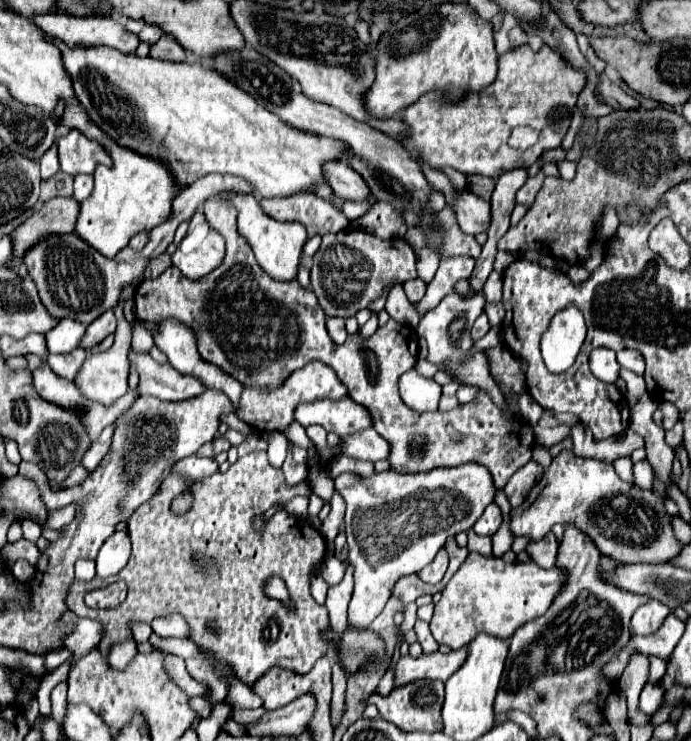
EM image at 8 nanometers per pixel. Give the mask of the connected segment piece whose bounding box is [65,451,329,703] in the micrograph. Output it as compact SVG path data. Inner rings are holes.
M255 451L245 457L241 457L227 473L213 473L209 477L203 477L201 481L193 483L193 505L187 513L173 513L171 501L177 497L177 473L171 473L157 493L157 497L149 499L139 507L139 511L133 513L129 519L129 539L133 545L133 553L125 569L121 569L115 577L109 579L97 579L87 583L71 583L69 593L65 597L65 605L69 611L73 611L77 617L91 617L105 625L105 639L99 643L99 649L103 657L107 657L107 649L113 641L131 639L129 625L135 621L151 623L155 617L163 617L169 613L181 613L185 621L189 623L189 635L197 647L203 653L209 653L217 659L217 665L207 663L203 657L190 658L185 661L186 668L197 681L203 681L211 689L211 703L223 701L229 691L229 681L225 677L225 667L229 667L241 683L247 683L249 687L255 685L263 673L267 673L273 667L293 671L293 673L309 673L311 667L319 657L323 657L329 649L329 645L321 639L321 631L329 625L329 615L323 605L317 605L315 599L309 593L309 573L317 563L323 561L327 545L319 531L315 531L311 525L307 525L307 537L303 535L303 521L299 517L293 517L285 511L275 513L263 527L263 533L255 531L253 517L263 515L271 509L271 505L285 503L295 495L309 495L311 487L307 481L301 481L295 487L289 487L285 483L283 471L275 469L267 461L267 453ZM277 575L285 581L291 599L297 605L295 613L287 613L287 609L279 601L271 601L263 595L261 585L271 577ZM115 579L123 579L129 587L127 598L115 609L89 609L83 603L83 597L87 591L95 587L105 587L113 583ZM207 623L215 623L219 627L219 633L213 635L207 631Z

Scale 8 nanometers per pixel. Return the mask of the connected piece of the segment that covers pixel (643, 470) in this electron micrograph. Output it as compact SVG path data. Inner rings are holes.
M639 461L633 465L633 483L645 489L651 489L653 485L653 467L649 461Z

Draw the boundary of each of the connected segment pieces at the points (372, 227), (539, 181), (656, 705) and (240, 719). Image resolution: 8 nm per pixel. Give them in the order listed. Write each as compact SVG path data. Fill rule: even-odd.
M375 203L375 207L365 217L357 219L353 223L353 227L361 229L365 233L373 233L381 239L403 237L403 233L405 233L403 217L399 215L397 209L391 209L391 205L387 205L387 203Z
M539 171L539 173L537 173L537 177L527 179L527 183L517 191L517 203L533 205L535 195L539 193L539 189L541 189L541 185L543 185L543 179L545 179L545 173L543 173L543 171Z
M651 677L640 695L639 708L649 715L654 715L660 708L663 701L662 682L656 677Z
M262 706L255 710L233 709L231 715L235 722L239 724L247 724L259 720L266 712L267 710Z

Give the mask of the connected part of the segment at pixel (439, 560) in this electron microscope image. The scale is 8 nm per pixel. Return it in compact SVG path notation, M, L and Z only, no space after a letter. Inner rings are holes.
M445 547L437 553L437 557L433 559L433 563L429 563L423 571L419 571L419 579L423 579L425 583L439 583L447 571L449 565L449 557Z

